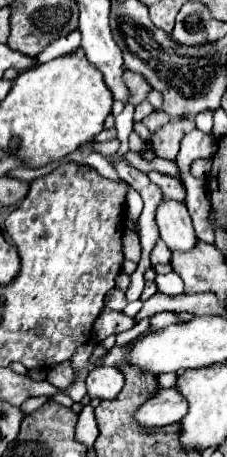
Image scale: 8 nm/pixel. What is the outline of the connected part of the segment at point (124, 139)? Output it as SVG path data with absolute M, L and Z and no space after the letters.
M127 103L124 106L123 112L115 117L115 128L117 130L117 139L121 145L118 151L113 154L112 158L116 159L118 156L123 155L129 151L128 137L133 131L133 115L135 107Z

